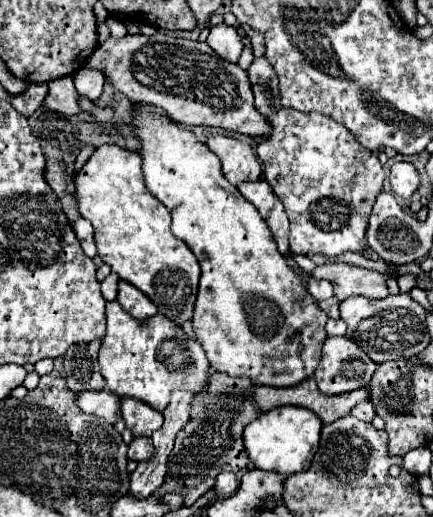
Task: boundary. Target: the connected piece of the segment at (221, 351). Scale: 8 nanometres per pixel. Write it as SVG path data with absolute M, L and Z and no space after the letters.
M133 106L133 132L137 136L137 140L141 142L141 148L139 148L139 154L143 158L143 178L145 178L145 184L147 184L147 190L159 200L163 202L163 206L171 212L171 218L173 218L173 224L171 224L171 232L175 238L183 240L191 252L195 254L195 258L199 260L199 266L201 266L201 282L199 282L199 294L197 294L197 302L195 302L195 314L193 314L193 330L197 334L197 340L201 342L205 354L207 354L207 360L209 360L209 366L217 372L225 372L229 376L247 376L251 380L255 380L257 384L263 384L263 386L277 386L277 388L283 388L283 386L295 386L299 382L303 382L305 378L313 376L319 360L321 360L321 346L327 338L327 332L325 332L325 322L329 320L327 314L323 310L319 310L319 306L315 304L315 300L311 298L311 294L305 290L305 286L301 284L301 278L287 266L285 258L279 254L277 246L275 246L275 240L271 238L271 230L267 230L267 224L263 222L263 218L259 216L259 212L251 206L251 202L247 202L239 190L227 182L227 178L223 176L221 172L221 162L219 158L203 144L195 138L193 132L185 130L185 126L177 124L177 122L171 122L167 118L167 114L163 114L161 110L151 110L151 106Z

